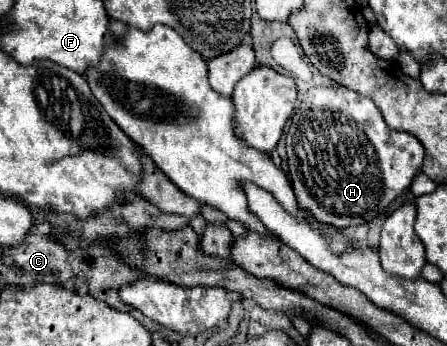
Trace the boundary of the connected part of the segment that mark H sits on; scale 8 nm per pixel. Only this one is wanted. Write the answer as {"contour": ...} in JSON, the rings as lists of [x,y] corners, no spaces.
{"contour":[[[338,84],[332,88],[310,88],[304,94],[288,122],[286,152],[292,186],[300,206],[310,210],[316,220],[334,228],[364,224],[382,214],[396,198],[410,190],[410,184],[424,160],[424,146],[414,136],[390,128],[374,102]]]}

